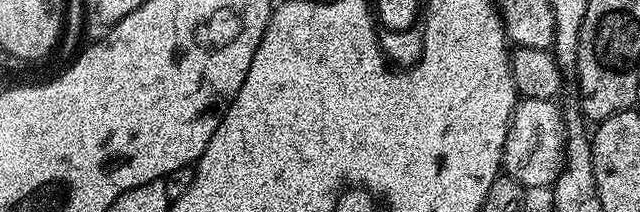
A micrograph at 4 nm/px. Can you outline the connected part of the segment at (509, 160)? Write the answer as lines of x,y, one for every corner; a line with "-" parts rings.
526,97
518,100
513,108
501,164
507,176
524,185
526,190
548,190
565,166
565,113
557,104
556,100

